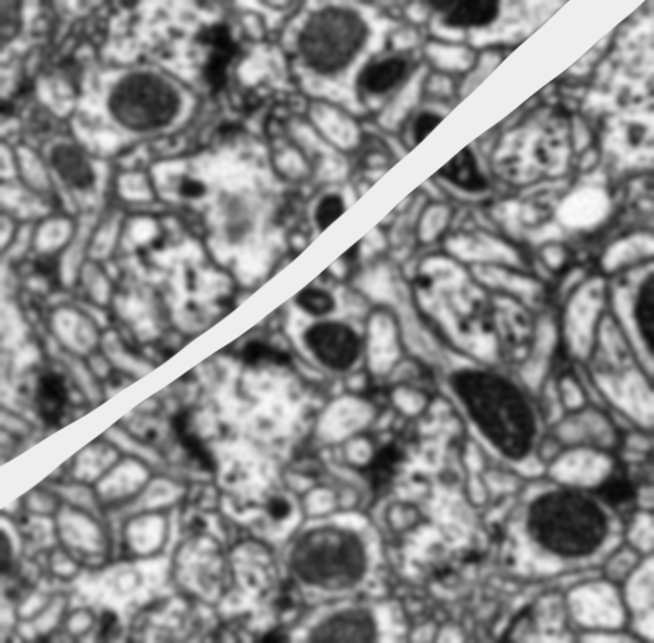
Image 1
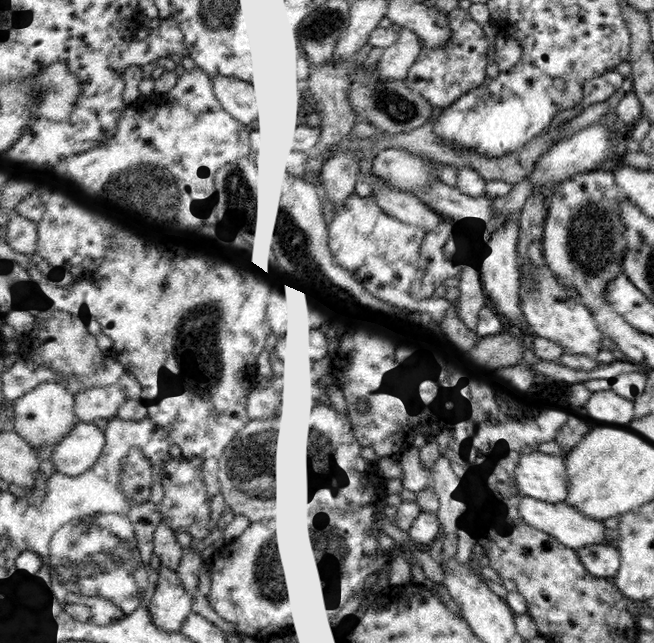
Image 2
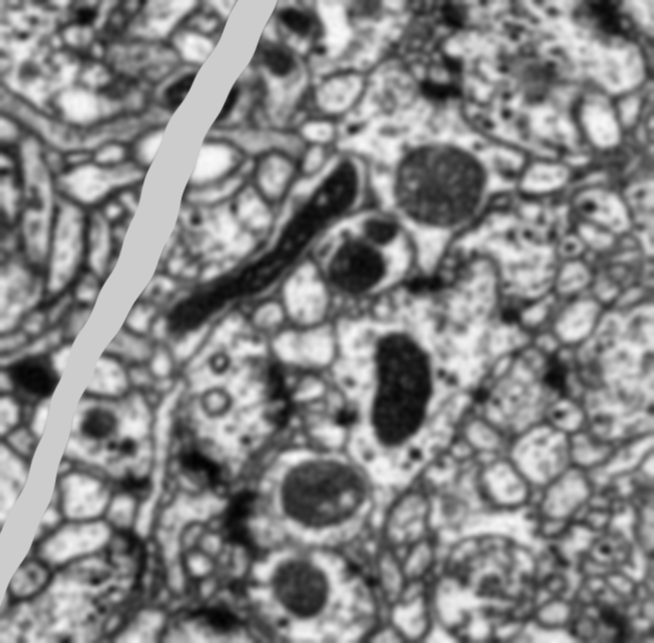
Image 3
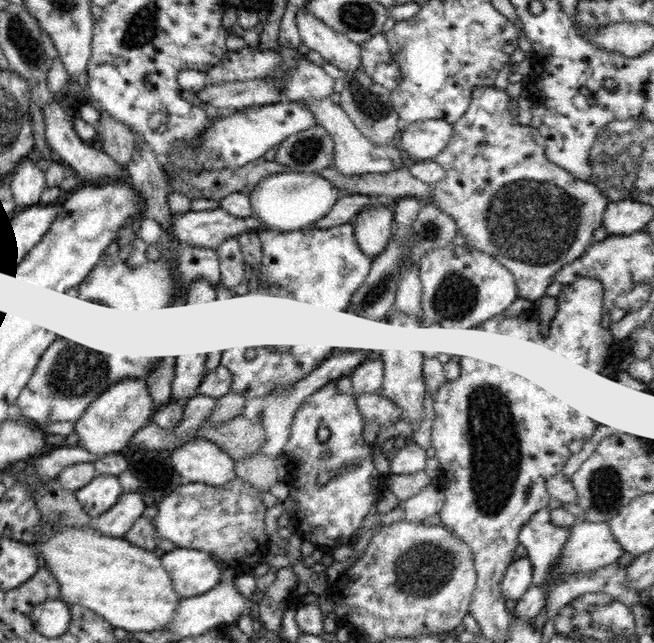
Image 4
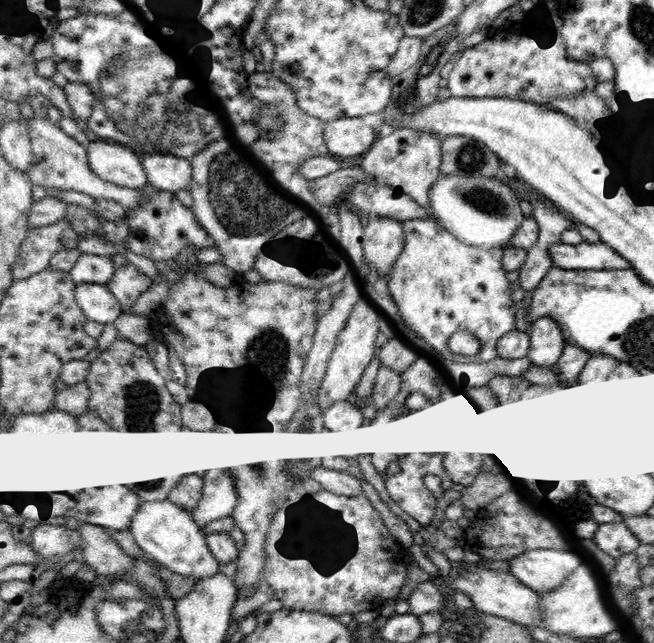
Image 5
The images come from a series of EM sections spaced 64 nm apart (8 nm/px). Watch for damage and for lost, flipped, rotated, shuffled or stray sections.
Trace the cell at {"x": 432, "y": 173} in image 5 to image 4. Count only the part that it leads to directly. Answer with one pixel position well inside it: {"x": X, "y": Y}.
{"x": 354, "y": 154}

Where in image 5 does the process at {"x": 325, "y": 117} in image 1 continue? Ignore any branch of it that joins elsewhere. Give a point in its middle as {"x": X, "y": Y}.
{"x": 347, "y": 138}

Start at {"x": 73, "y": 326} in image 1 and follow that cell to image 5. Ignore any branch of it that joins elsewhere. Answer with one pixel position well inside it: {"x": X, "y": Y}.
{"x": 97, "y": 304}

